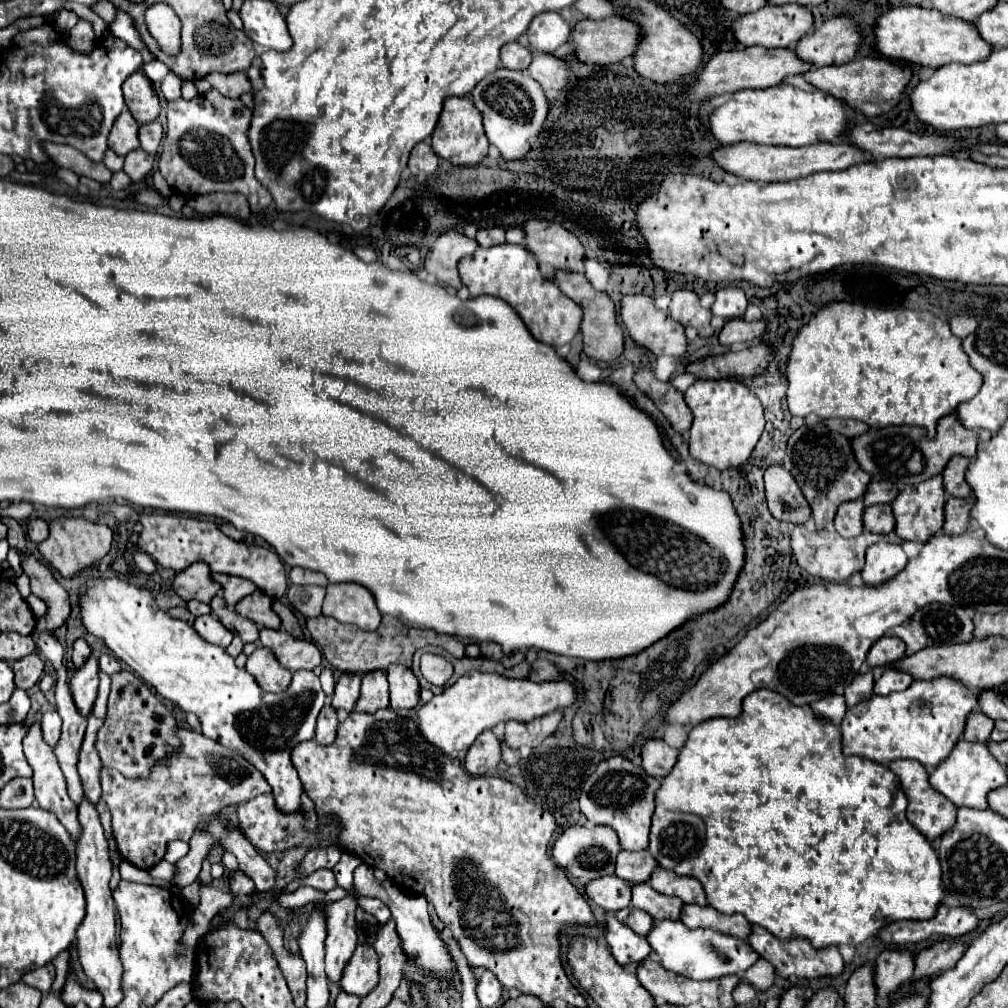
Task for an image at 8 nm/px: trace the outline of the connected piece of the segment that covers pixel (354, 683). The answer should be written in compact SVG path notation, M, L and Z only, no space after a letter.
M345 673L339 677L335 685L335 693L331 699L331 705L335 709L345 709L351 711L355 707L355 701L359 699L359 687L361 687L361 677L353 673Z

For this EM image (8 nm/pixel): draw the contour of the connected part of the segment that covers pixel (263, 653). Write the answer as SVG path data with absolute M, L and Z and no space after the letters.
M257 647L249 659L245 669L257 679L257 683L261 685L263 691L267 693L281 693L289 687L291 683L291 675L285 667L281 667L273 655L271 649L267 647Z

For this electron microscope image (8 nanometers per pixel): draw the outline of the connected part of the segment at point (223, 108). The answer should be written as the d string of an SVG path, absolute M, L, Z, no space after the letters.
M215 89L199 93L191 101L175 99L167 103L167 137L159 157L159 171L181 195L205 193L243 193L251 211L261 211L273 203L271 193L253 173L255 157L247 131L251 127L251 111L239 99L225 99Z

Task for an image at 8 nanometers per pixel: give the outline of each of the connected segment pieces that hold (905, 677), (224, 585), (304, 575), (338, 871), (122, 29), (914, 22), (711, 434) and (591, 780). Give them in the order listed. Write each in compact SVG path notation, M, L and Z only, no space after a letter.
M887 667L879 673L879 677L875 679L875 693L877 695L889 695L893 691L903 691L911 685L913 677L905 671L899 671L899 669L893 669L893 667Z
M213 573L213 579L221 585L223 597L225 597L229 609L233 609L237 601L241 601L245 595L251 595L257 589L253 583L249 583L249 579L241 579L241 577L235 577L235 575Z
M291 569L291 583L295 583L295 585L327 585L329 581L321 573L313 573L307 569Z
M344 851L339 862L332 869L335 873L337 885L347 892L353 890L353 872L361 864L361 859L356 857L356 855Z
M117 11L117 19L111 23L111 33L117 35L119 39L123 39L129 47L137 49L137 51L143 55L143 61L145 61L145 63L149 63L149 61L155 59L155 57L151 55L151 51L145 47L145 43L141 41L137 29L133 27L133 19L129 19L123 11Z
M897 7L897 11L887 11L885 15L881 15L881 19L877 19L875 35L877 35L879 53L883 53L889 59L909 61L909 63L917 63L923 67L941 67L949 63L975 63L975 61L987 59L993 51L993 47L981 39L973 23L967 23L959 17L943 15L937 9L925 9L925 7Z
M699 379L685 391L685 403L695 417L689 429L689 451L695 459L721 471L747 463L765 429L763 405L749 387L737 379Z
M613 755L603 759L597 769L587 777L581 791L581 813L593 825L613 827L619 835L621 847L627 851L643 851L649 847L651 817L655 811L655 793L659 781L647 775L641 767L635 767L623 755Z

